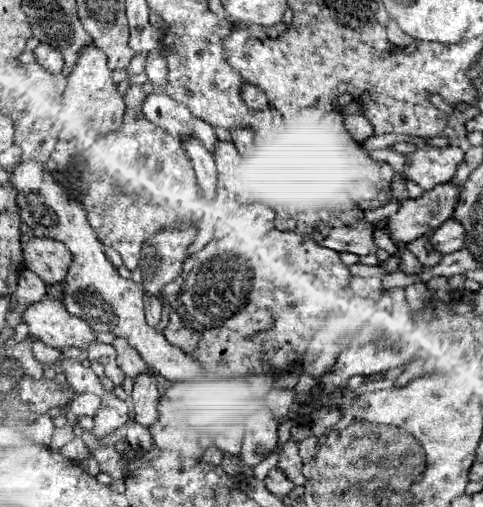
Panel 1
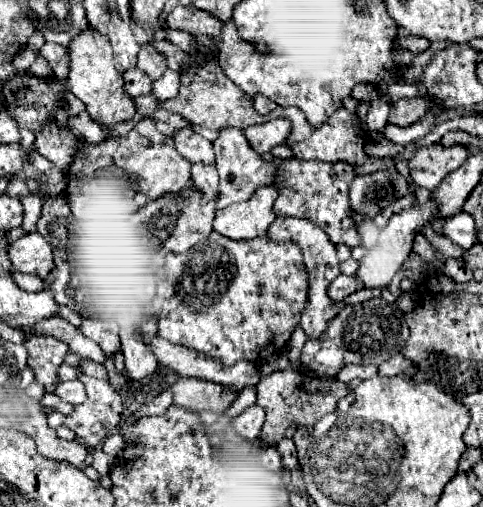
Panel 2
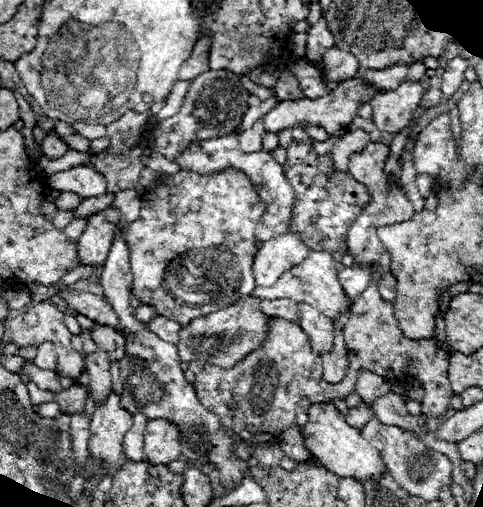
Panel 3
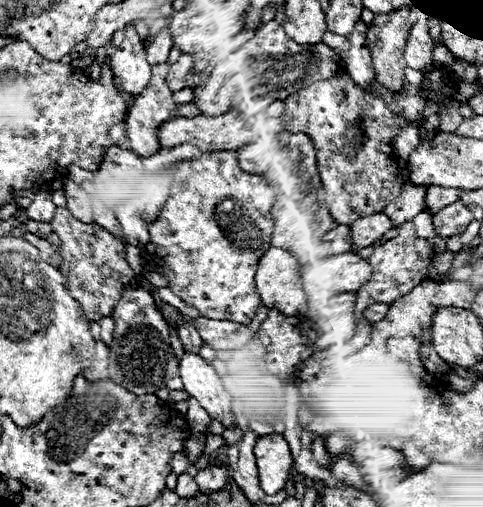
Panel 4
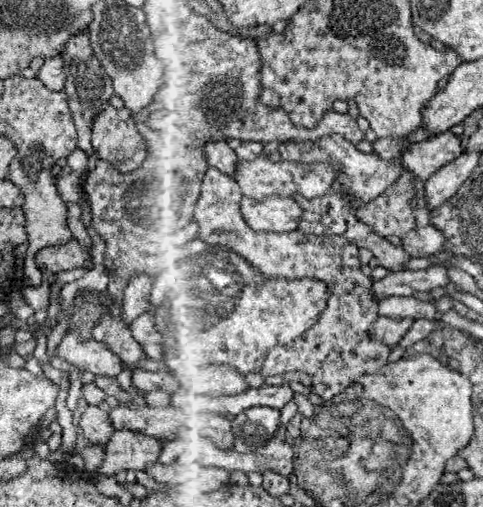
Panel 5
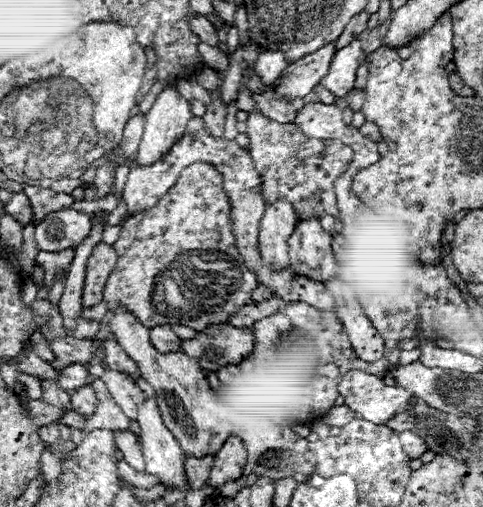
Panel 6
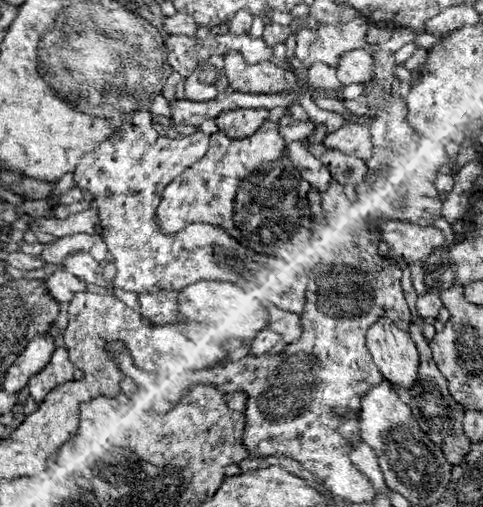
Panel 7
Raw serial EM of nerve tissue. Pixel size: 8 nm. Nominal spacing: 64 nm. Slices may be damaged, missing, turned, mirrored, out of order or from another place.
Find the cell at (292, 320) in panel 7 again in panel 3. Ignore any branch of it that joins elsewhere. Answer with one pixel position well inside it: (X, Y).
(335, 365)

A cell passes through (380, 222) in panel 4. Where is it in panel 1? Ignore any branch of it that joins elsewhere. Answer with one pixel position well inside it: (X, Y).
(204, 163)

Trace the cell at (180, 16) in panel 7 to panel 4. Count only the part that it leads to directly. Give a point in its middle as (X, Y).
(42, 207)

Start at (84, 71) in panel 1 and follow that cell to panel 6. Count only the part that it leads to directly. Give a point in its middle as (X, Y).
(365, 393)

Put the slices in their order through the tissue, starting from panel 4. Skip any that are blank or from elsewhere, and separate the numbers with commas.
4, 2, 3, 1, 6, 5, 7

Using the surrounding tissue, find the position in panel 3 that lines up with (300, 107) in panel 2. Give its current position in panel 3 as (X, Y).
(398, 254)

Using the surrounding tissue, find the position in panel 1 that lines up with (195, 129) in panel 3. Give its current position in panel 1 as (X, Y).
(356, 346)

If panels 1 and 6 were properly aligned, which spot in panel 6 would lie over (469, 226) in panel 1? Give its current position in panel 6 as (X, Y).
(288, 41)

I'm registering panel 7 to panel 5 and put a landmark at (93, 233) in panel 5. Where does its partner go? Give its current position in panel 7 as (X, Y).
(396, 260)

